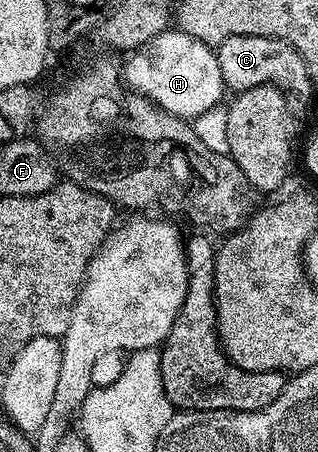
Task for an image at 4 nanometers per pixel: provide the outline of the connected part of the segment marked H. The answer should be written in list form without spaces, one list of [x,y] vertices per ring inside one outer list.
[[[170,30],[155,34],[143,46],[128,53],[129,61],[123,64],[123,80],[134,93],[152,100],[167,114],[192,122],[197,116],[222,103],[221,95],[227,92],[223,74],[219,70],[216,51],[210,45],[191,38],[191,34]]]

